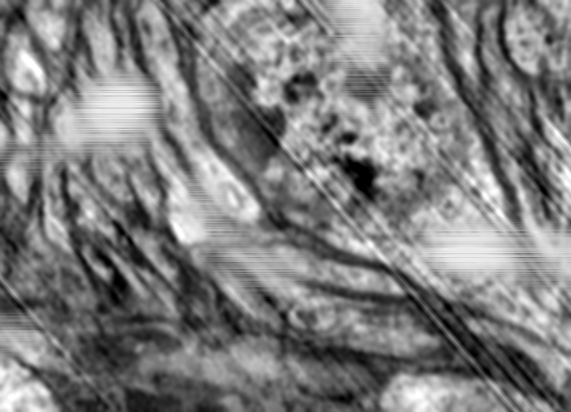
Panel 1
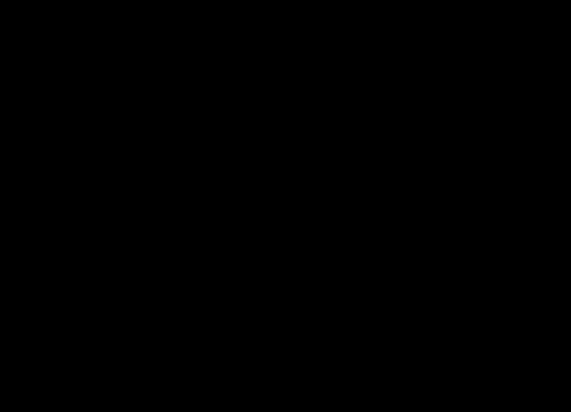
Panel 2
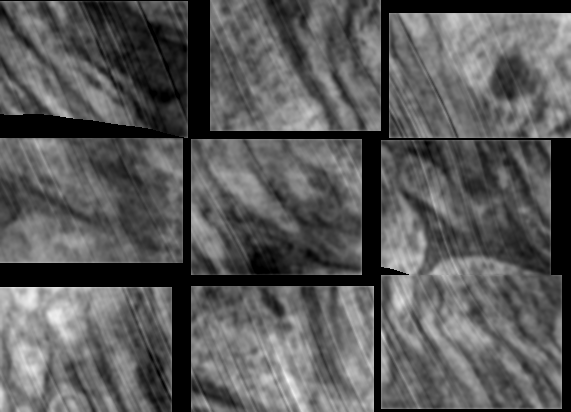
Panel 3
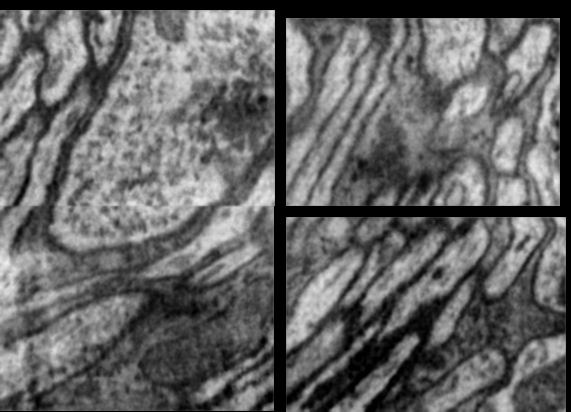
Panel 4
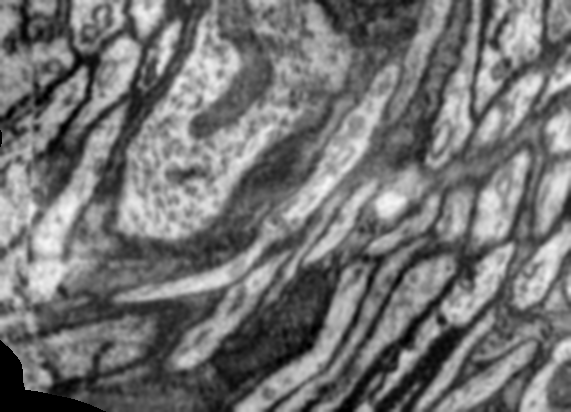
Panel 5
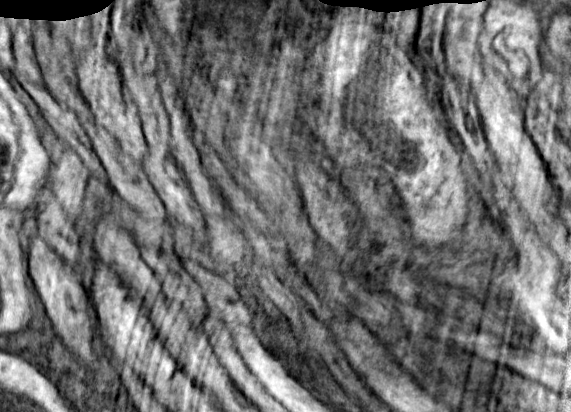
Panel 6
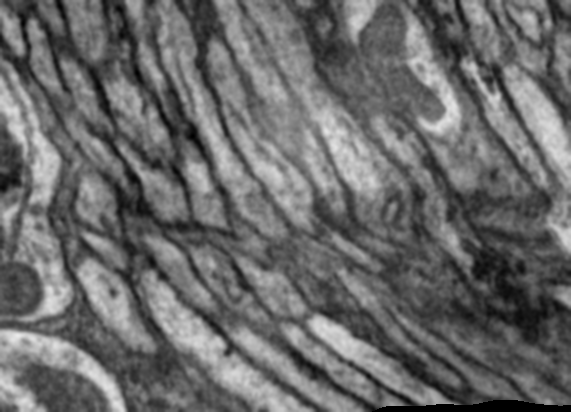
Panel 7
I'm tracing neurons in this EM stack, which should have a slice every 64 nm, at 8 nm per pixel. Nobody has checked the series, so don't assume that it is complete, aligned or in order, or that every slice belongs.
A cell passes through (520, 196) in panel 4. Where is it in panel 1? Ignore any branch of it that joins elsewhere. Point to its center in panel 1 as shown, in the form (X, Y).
(21, 115)

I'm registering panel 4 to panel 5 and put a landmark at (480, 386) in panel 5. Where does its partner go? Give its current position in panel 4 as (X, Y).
(434, 402)

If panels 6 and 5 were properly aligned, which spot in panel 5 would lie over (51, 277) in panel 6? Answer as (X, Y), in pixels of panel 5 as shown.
(537, 276)

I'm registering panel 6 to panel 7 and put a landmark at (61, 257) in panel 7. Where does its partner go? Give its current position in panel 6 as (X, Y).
(25, 260)

